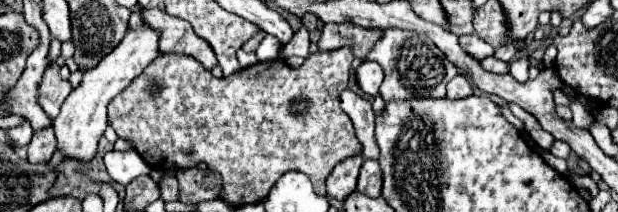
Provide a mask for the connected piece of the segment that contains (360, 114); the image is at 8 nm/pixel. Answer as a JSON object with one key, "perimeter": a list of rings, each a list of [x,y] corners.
{"perimeter":[[[346,89],[340,95],[340,107],[342,107],[342,111],[348,113],[348,117],[354,123],[356,137],[362,143],[362,155],[366,159],[378,159],[378,145],[376,145],[376,139],[374,139],[374,111],[372,111],[372,105],[366,99],[362,99],[356,93]]]}

